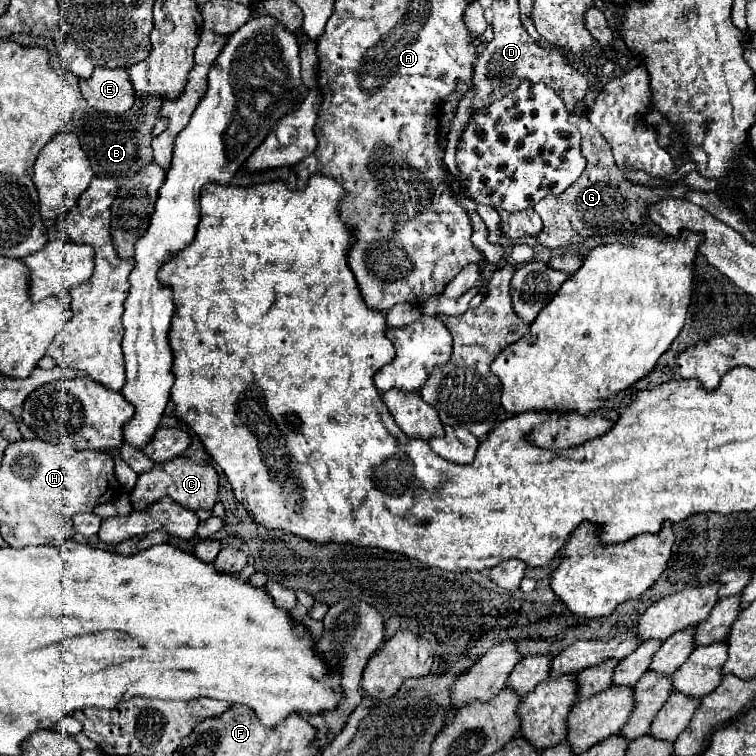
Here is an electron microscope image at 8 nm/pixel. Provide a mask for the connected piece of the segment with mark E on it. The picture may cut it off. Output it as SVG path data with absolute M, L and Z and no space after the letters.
M94 68L88 80L80 80L86 102L100 112L126 112L134 104L134 88L126 68Z

